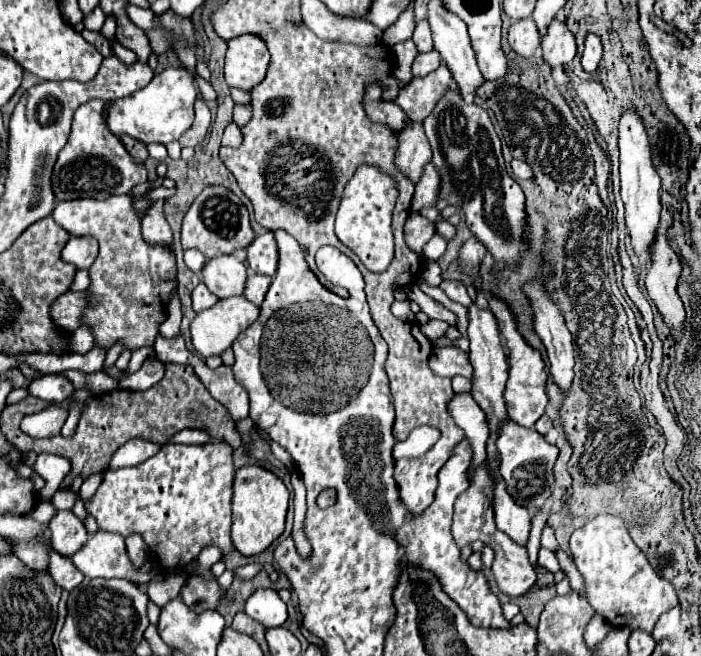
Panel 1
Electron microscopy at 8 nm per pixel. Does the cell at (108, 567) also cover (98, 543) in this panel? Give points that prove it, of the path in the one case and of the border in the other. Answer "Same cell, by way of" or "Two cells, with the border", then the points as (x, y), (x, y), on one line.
Same cell, by way of (104, 556)

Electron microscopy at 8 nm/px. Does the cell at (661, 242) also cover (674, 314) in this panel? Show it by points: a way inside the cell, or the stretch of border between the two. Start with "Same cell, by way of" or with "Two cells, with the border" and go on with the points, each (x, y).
Same cell, by way of (662, 295)

